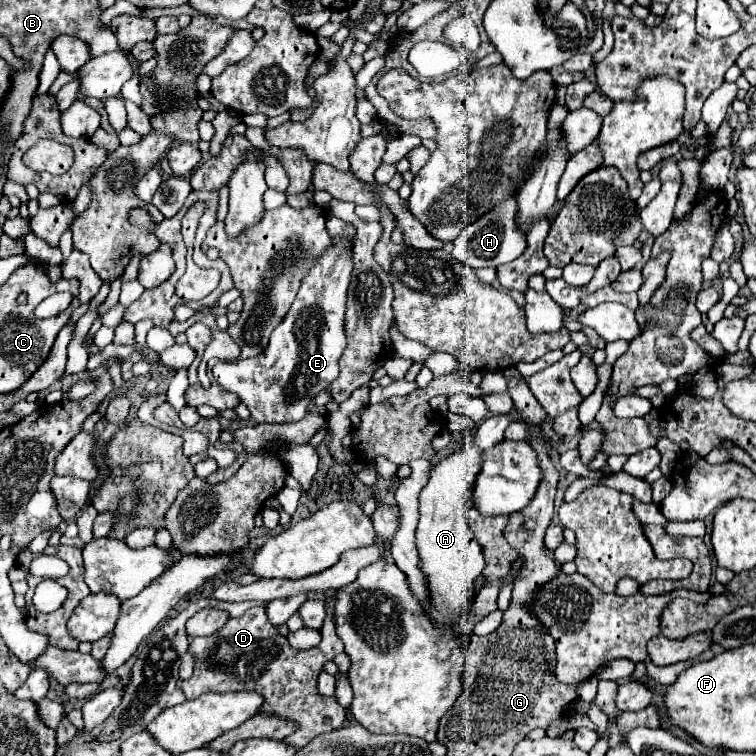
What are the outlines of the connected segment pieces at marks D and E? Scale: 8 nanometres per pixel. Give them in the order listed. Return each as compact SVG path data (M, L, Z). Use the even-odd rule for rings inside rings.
M326 598L326 620L324 620L324 638L320 646L298 652L298 654L276 654L276 646L288 642L278 630L272 630L272 624L266 618L264 606L254 606L246 610L240 618L230 618L220 632L212 636L192 638L188 652L194 656L194 674L186 680L186 698L198 698L204 692L230 692L230 690L254 690L264 696L262 714L280 714L282 718L298 722L298 730L284 738L292 746L306 746L316 734L336 730L344 722L344 708L338 702L330 702L318 694L316 678L324 662L334 660L336 654L344 650L342 640L334 632L332 616L332 598ZM268 630L268 636L266 636ZM276 638L276 646L272 646Z
M336 238L334 246L324 256L320 256L318 262L310 268L310 272L302 280L298 296L292 302L288 314L272 332L270 344L264 350L264 354L260 354L256 358L240 358L236 362L218 362L212 368L216 384L226 392L236 394L240 398L240 402L248 406L250 422L254 422L254 424L298 422L300 418L304 418L308 414L308 406L312 404L314 396L318 392L326 390L338 378L338 360L346 346L344 310L346 310L346 292L348 292L350 272L352 272L352 256L346 254L348 246L352 246L350 240Z

